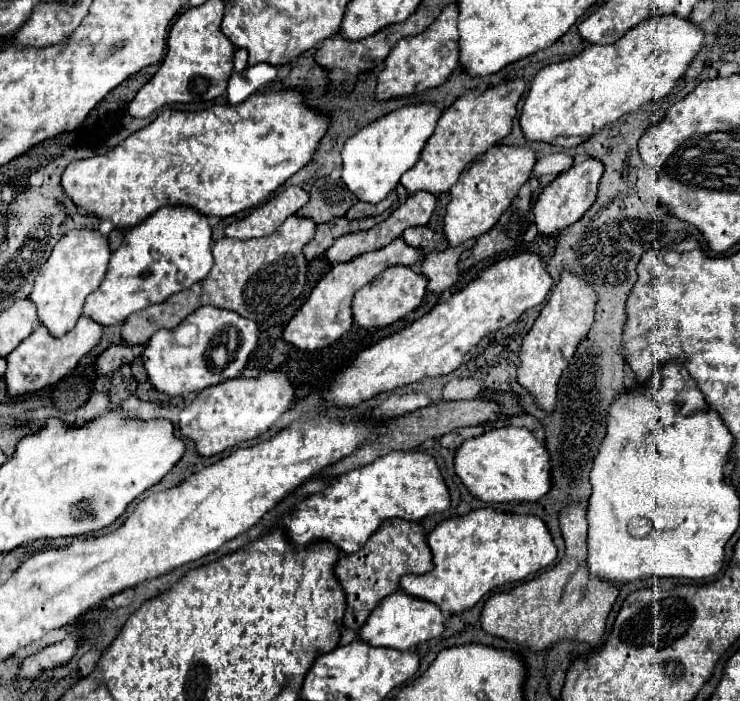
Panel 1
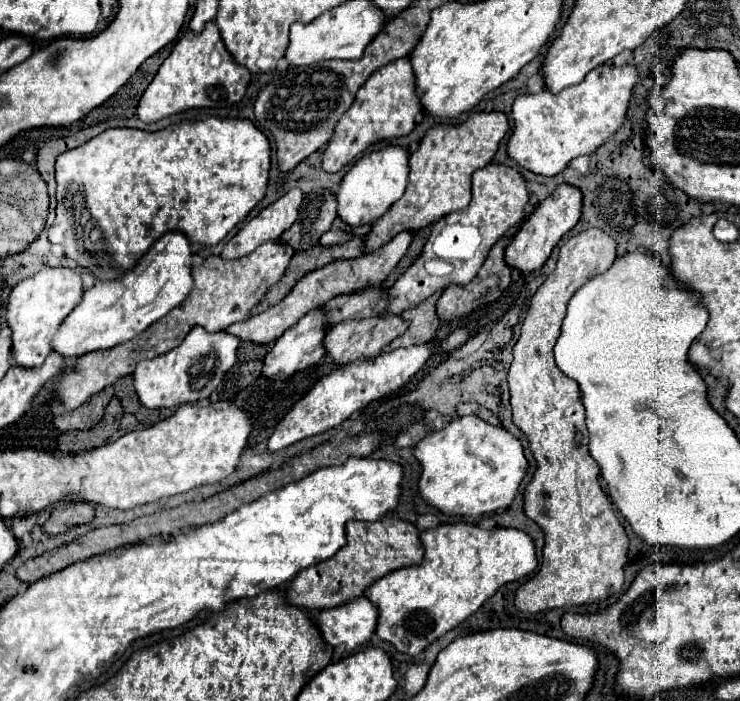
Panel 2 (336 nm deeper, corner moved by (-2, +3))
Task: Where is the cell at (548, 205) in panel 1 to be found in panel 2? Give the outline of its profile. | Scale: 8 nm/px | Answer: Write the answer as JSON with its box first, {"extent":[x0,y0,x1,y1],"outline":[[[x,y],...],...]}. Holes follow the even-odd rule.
{"extent":[506,184,582,272],"outline":[[[560,184],[548,198],[544,198],[532,216],[520,226],[518,234],[512,238],[512,242],[506,248],[506,264],[510,268],[516,268],[520,272],[534,272],[542,268],[542,264],[548,260],[554,246],[560,242],[560,238],[574,228],[574,224],[580,218],[582,210],[582,192],[570,184]]]}

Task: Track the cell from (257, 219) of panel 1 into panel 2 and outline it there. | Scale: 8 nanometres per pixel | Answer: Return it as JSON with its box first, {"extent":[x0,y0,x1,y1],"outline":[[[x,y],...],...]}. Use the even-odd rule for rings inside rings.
{"extent":[222,188,304,260],"outline":[[[290,188],[282,198],[266,206],[256,218],[244,224],[238,234],[226,242],[222,250],[224,260],[236,260],[252,254],[260,244],[278,240],[284,230],[288,230],[298,218],[298,206],[304,194],[298,188]]]}

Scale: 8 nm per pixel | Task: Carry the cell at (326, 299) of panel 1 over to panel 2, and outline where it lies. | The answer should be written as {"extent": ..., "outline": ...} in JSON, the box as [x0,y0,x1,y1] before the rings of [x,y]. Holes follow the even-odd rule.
{"extent":[262,310,326,380],"outline":[[[312,310],[308,312],[304,318],[298,320],[298,324],[294,324],[292,328],[288,328],[274,344],[274,348],[266,354],[264,358],[264,368],[262,368],[262,374],[268,378],[268,380],[286,380],[290,378],[292,374],[296,372],[302,372],[310,366],[316,366],[320,362],[320,358],[324,356],[324,348],[322,348],[322,340],[324,340],[324,334],[326,330],[322,328],[324,326],[324,320],[322,320],[322,310]]]}

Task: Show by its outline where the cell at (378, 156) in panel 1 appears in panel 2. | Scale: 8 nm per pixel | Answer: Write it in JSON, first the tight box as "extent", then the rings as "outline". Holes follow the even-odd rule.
{"extent":[338,146,408,226],"outline":[[[386,146],[356,160],[356,164],[342,178],[338,200],[338,218],[348,226],[362,226],[376,222],[396,200],[402,198],[408,184],[408,152],[400,146]]]}

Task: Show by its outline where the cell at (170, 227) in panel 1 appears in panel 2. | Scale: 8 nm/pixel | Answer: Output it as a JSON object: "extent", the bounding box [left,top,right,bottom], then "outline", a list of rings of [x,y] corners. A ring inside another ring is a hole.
{"extent":[52,232,192,358],"outline":[[[168,232],[140,258],[138,266],[116,282],[96,282],[84,292],[80,304],[60,324],[52,338],[52,350],[64,358],[84,356],[94,350],[110,350],[144,332],[150,324],[164,318],[192,290],[192,252],[182,232]]]}

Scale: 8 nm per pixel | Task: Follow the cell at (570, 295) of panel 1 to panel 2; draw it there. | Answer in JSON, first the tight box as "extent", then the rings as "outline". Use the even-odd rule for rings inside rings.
{"extent":[508,228,628,614],"outline":[[[598,228],[582,230],[566,240],[556,270],[530,300],[522,334],[514,344],[514,360],[508,372],[512,422],[526,434],[536,458],[536,472],[524,490],[524,514],[542,528],[546,540],[540,570],[516,590],[516,606],[522,612],[536,614],[562,606],[592,604],[616,590],[620,592],[624,584],[622,568],[628,554],[628,536],[600,486],[600,468],[588,452],[580,388],[558,370],[552,354],[568,300],[592,276],[606,272],[614,258],[614,238]]]}

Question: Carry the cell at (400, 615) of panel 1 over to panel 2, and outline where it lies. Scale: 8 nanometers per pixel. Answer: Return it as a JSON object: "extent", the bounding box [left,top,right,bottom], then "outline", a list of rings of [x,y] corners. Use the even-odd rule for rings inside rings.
{"extent":[314,596,378,652],"outline":[[[360,596],[358,600],[350,600],[350,604],[340,604],[338,608],[328,608],[328,610],[314,614],[314,624],[318,624],[322,638],[330,646],[334,646],[334,648],[340,646],[348,652],[352,652],[356,646],[366,644],[374,636],[376,620],[378,620],[378,610],[370,600],[366,600],[366,596]]]}

